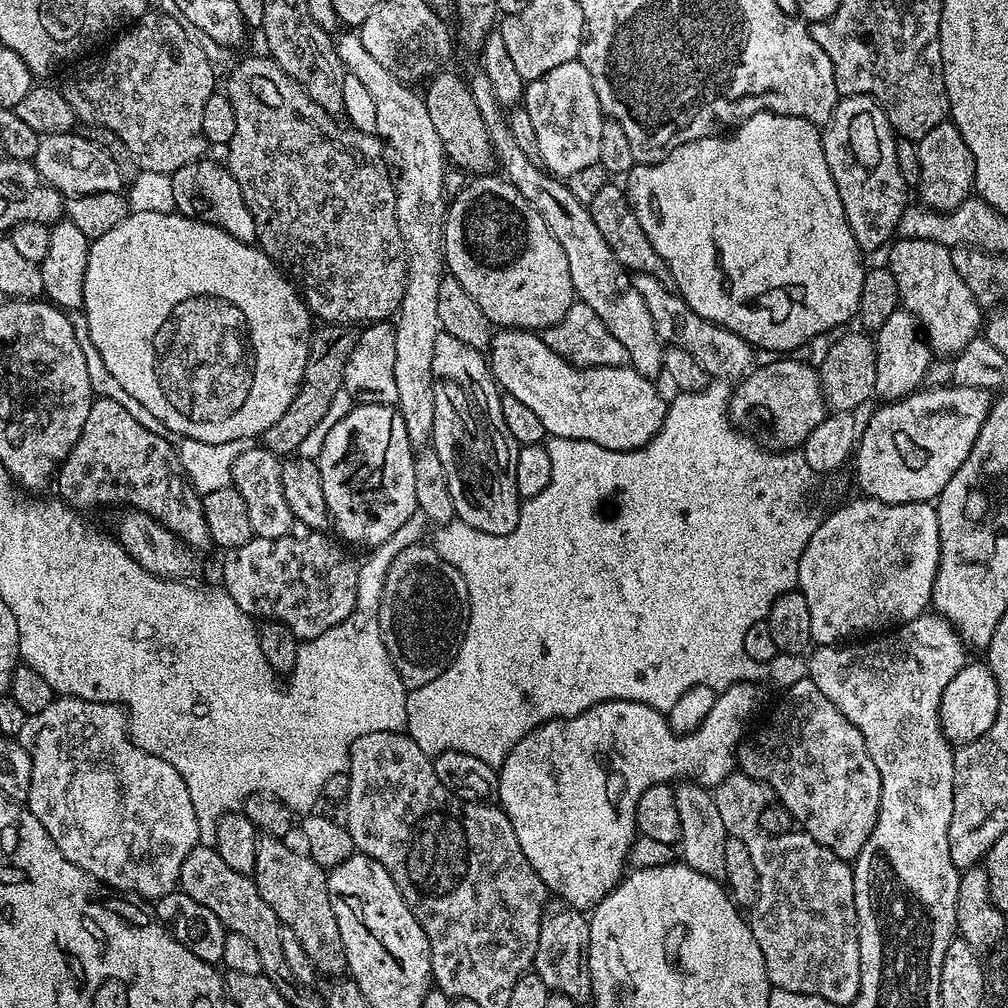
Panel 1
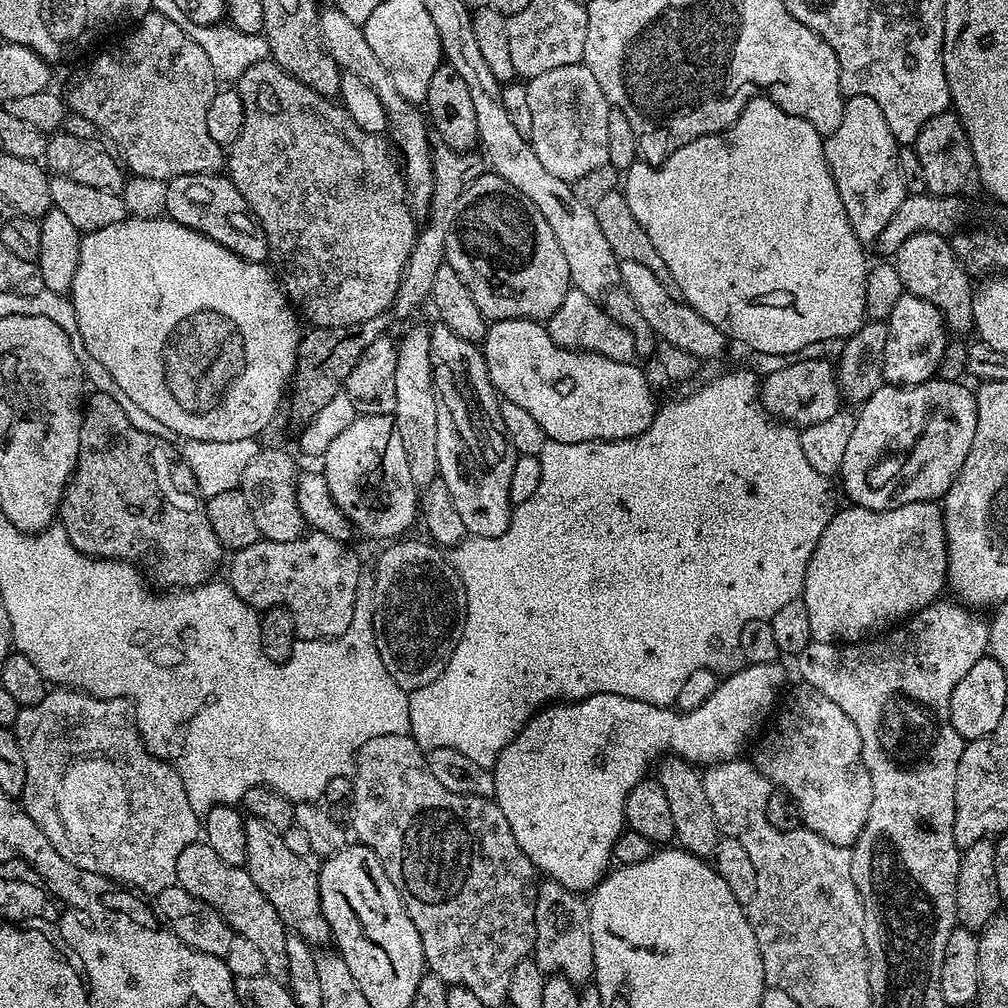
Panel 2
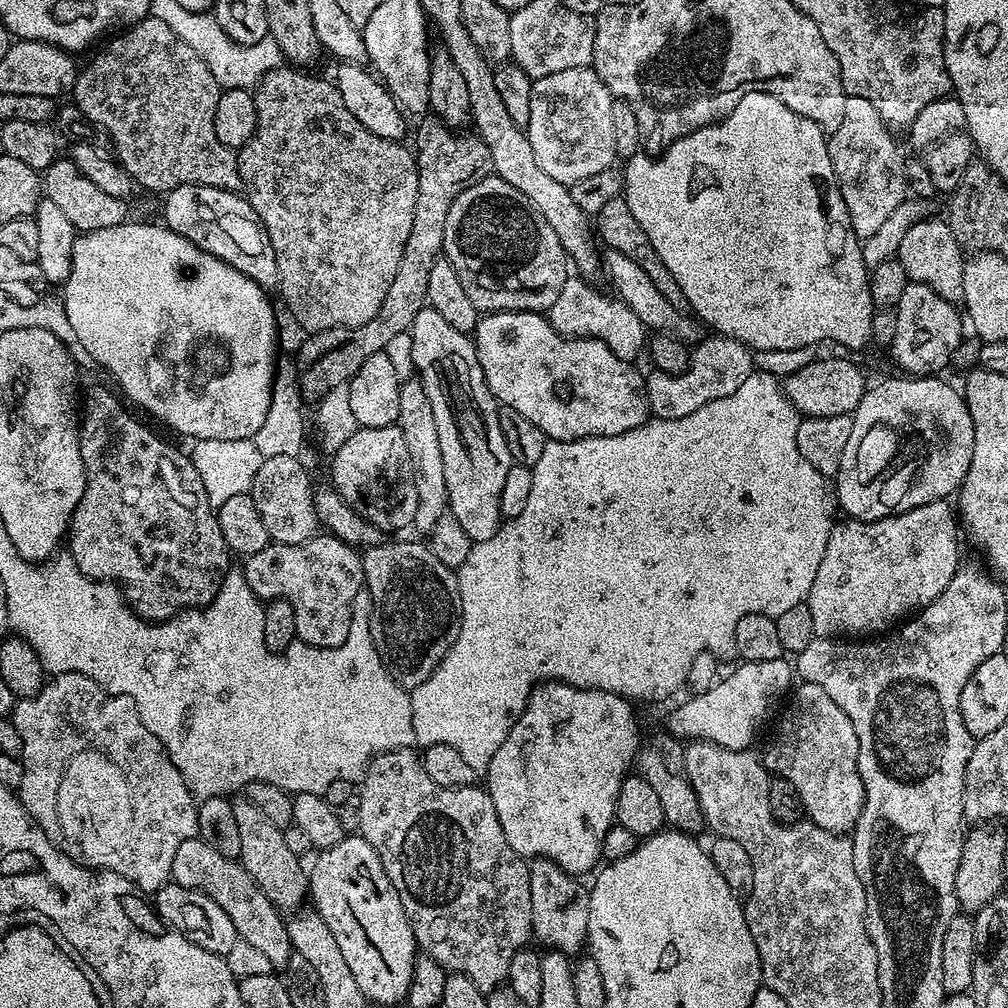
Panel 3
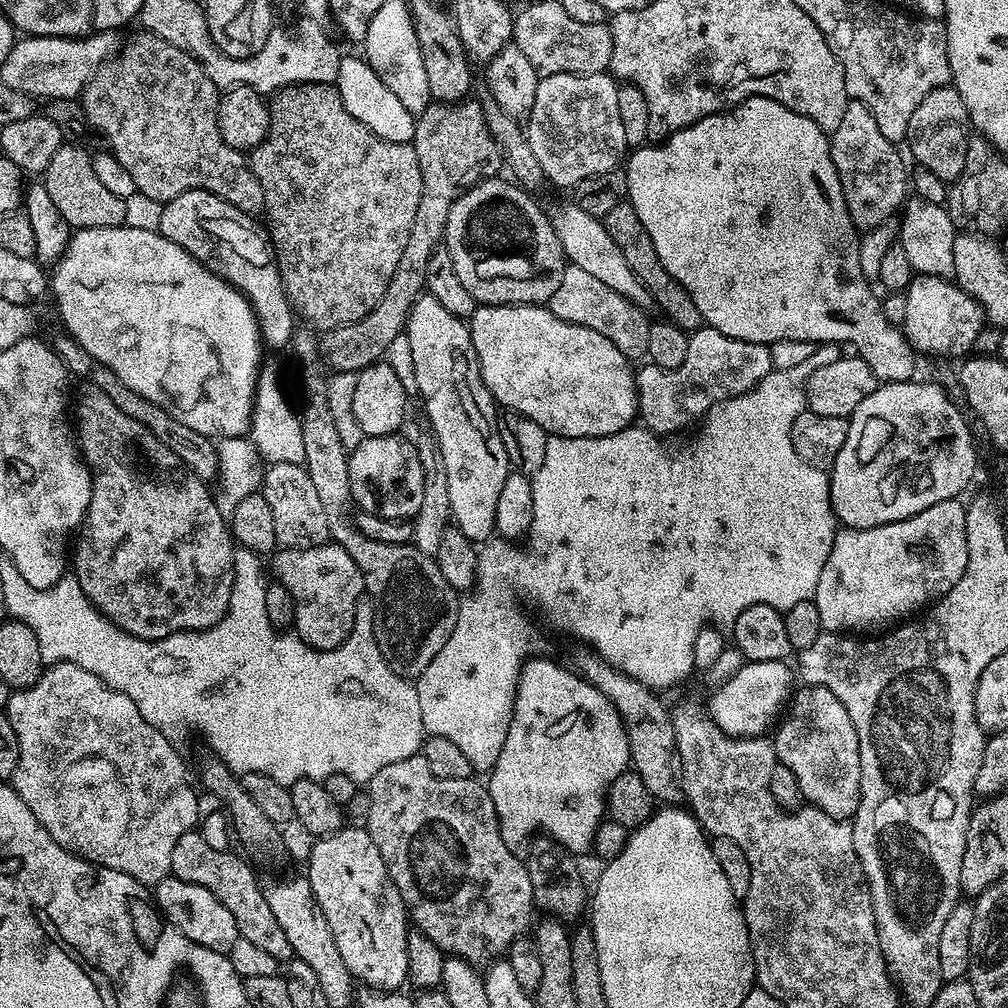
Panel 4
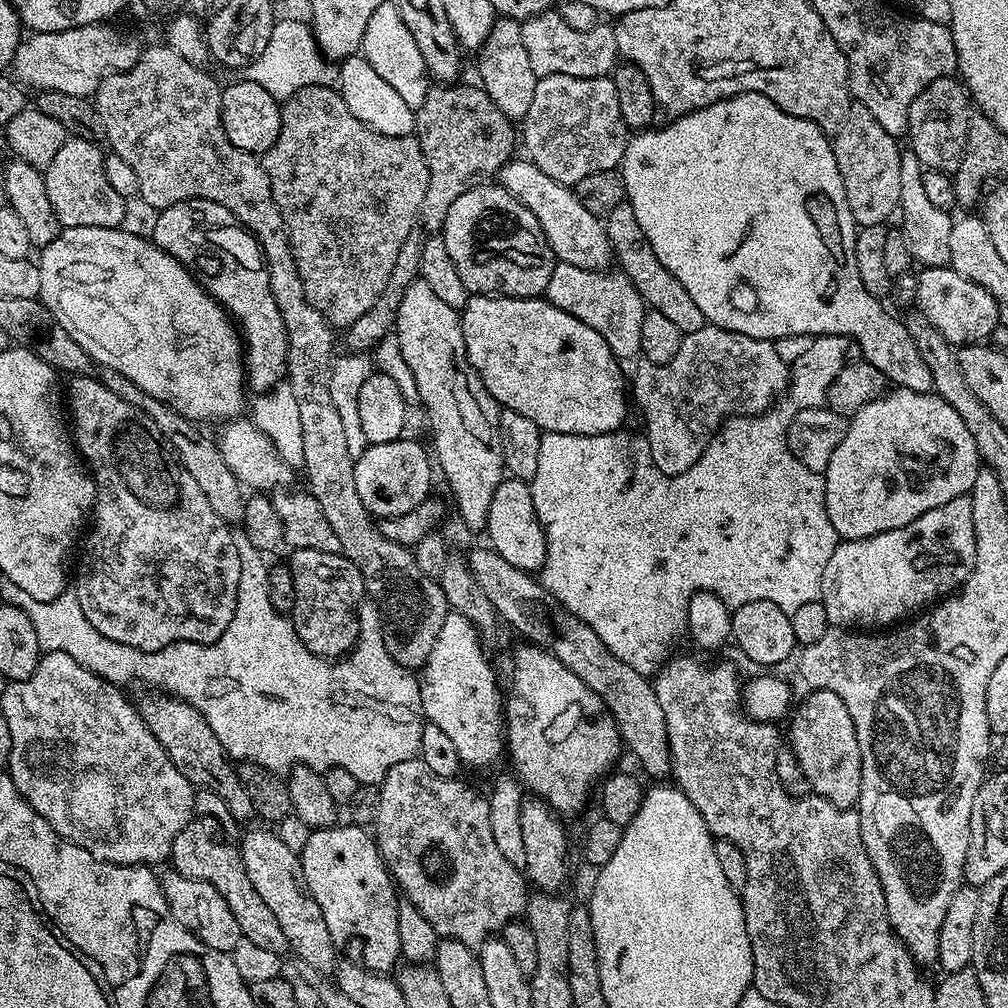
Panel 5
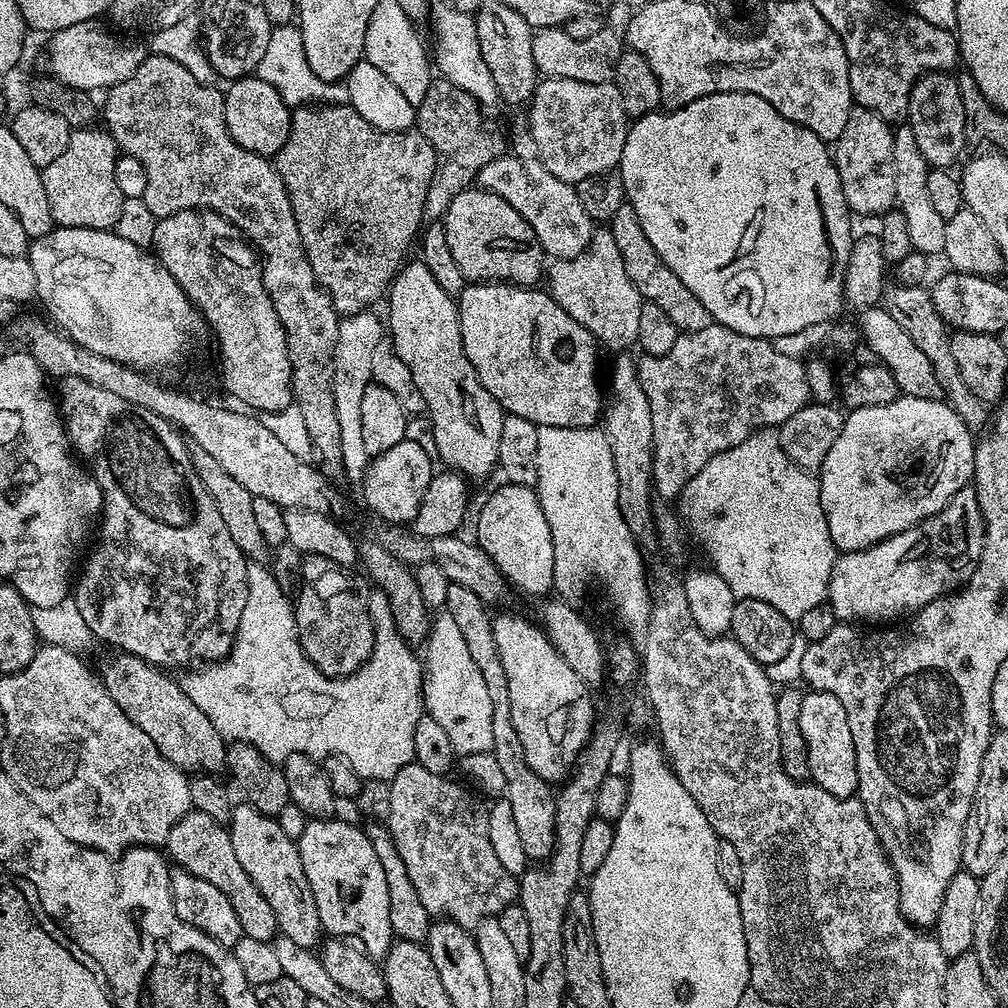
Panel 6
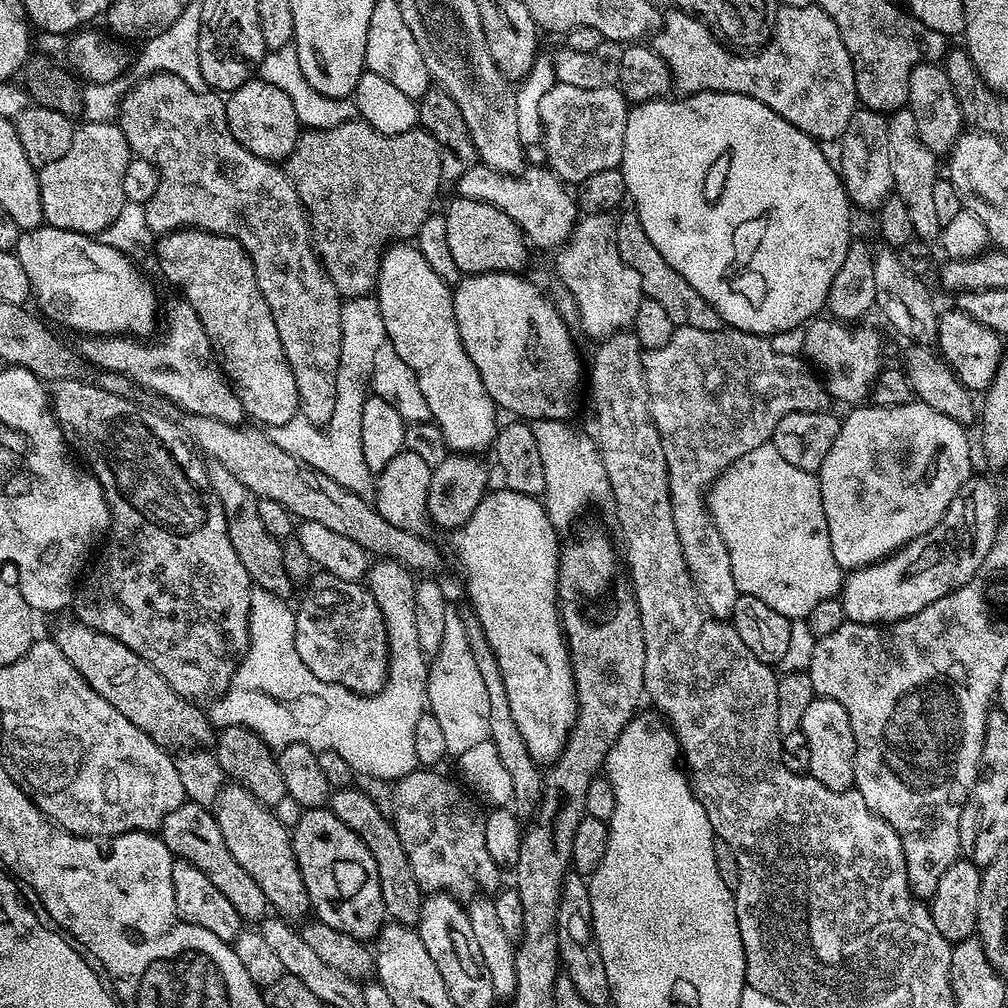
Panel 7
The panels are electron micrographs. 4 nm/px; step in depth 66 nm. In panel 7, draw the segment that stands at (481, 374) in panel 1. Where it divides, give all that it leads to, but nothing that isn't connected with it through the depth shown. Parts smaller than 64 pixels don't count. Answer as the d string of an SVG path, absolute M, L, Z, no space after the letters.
M397 242L385 248L374 295L382 310L387 343L398 350L398 358L415 376L432 420L440 427L441 438L452 447L449 449L456 454L480 454L483 448L493 447L498 409L460 341L452 293L450 285L442 282L422 258L415 243Z

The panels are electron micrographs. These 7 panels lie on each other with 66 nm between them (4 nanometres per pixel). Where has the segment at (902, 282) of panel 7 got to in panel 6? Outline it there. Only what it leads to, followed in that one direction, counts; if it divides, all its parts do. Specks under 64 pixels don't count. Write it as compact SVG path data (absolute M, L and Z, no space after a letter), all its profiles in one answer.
M895 282L889 283L884 290L882 306L888 311L890 318L894 318L894 322L898 322L898 326L902 326L906 334L910 334L914 346L918 346L918 350L926 354L927 361L934 368L934 375L938 377L938 386L943 399L954 410L954 414L958 414L958 418L962 418L962 422L966 422L968 428L983 429L990 420L989 405L982 398L978 398L974 390L970 390L970 386L966 386L962 373L958 370L958 362L954 362L954 350L950 350L952 341L950 329L947 322L938 314L938 310L934 310L929 289L924 286L902 286Z

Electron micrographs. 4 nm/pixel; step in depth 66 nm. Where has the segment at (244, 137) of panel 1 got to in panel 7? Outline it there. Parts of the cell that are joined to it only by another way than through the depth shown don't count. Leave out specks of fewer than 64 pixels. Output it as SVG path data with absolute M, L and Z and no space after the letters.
M357 118L352 121L342 122L333 128L308 128L301 131L294 150L288 155L286 171L298 198L302 202L304 211L308 214L308 228L312 232L312 244L316 247L316 254L320 258L320 264L327 270L330 282L340 291L341 297L369 295L375 289L376 275L380 269L380 257L384 255L385 248L397 243L411 241L418 234L422 222L426 222L428 216L433 215L432 203L440 192L442 185L442 158L438 142L424 128L415 126L404 133L380 133L364 119Z

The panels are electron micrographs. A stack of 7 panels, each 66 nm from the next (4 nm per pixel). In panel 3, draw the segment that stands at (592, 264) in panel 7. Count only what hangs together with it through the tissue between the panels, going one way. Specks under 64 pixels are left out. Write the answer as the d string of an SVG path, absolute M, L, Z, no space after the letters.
M568 279L558 293L554 306L550 306L546 313L550 326L554 326L554 330L558 330L558 334L563 336L602 342L623 360L639 361L639 356L642 356L646 348L644 323L638 318L638 314L634 314L634 310L630 310L630 306L626 306L615 295L605 292L599 292L587 279Z

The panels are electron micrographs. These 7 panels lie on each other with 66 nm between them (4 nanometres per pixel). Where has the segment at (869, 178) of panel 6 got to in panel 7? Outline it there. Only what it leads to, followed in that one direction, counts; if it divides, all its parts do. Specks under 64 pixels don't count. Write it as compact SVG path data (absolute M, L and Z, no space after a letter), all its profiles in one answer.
M860 106L850 118L850 122L846 122L846 130L838 141L838 147L840 147L840 164L838 160L840 179L844 181L844 189L848 192L849 201L855 207L857 204L860 208L875 210L888 196L893 195L892 171L890 170L890 138L886 138L887 129L888 116L885 113Z

